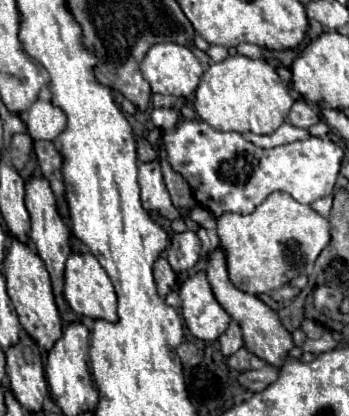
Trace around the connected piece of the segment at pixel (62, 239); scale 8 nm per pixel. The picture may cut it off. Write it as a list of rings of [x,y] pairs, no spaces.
[[[34,176],[30,182],[26,182],[26,208],[30,212],[30,218],[32,218],[32,230],[30,230],[30,238],[32,238],[32,244],[38,252],[38,256],[42,258],[48,274],[50,274],[50,280],[52,280],[52,292],[54,292],[54,298],[56,298],[56,306],[62,314],[62,320],[64,322],[80,322],[80,318],[68,308],[64,296],[62,296],[62,290],[64,290],[64,262],[66,258],[72,254],[70,250],[70,238],[72,238],[72,232],[70,228],[66,226],[66,222],[60,218],[58,214],[58,208],[56,208],[56,198],[50,190],[50,184],[48,180],[44,180],[42,176]]]

